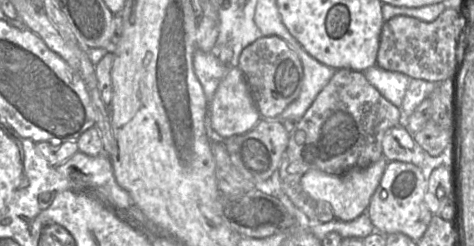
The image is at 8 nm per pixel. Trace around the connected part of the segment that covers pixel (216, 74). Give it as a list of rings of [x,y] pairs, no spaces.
[[[197,48],[194,55],[194,71],[209,103],[230,65],[222,63],[214,52]]]

